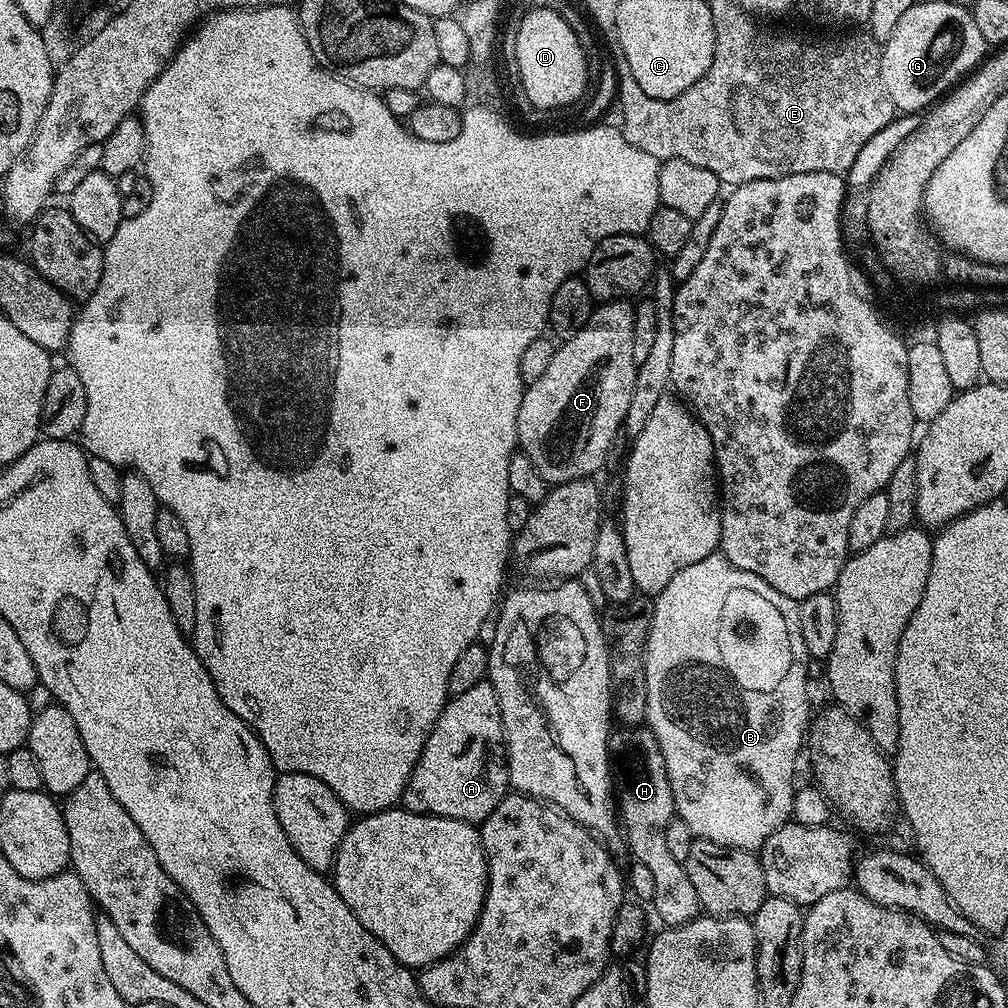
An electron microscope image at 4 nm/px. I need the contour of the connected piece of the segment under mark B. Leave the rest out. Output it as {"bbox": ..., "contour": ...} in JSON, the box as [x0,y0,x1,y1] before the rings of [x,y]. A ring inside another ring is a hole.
{"bbox":[644,554,810,850],"contour":[[[713,554],[702,558],[702,562],[694,562],[694,566],[686,566],[686,570],[678,570],[678,574],[674,574],[674,578],[670,578],[670,586],[666,586],[666,590],[662,590],[659,596],[655,597],[654,604],[656,609],[651,609],[652,629],[648,635],[648,650],[644,653],[644,665],[646,666],[646,694],[648,695],[648,715],[646,717],[647,727],[651,728],[652,733],[658,738],[658,742],[662,746],[662,754],[666,758],[666,770],[672,779],[672,792],[676,795],[676,816],[684,819],[684,824],[693,833],[693,837],[701,840],[709,840],[710,842],[718,842],[727,848],[746,848],[749,850],[759,850],[764,847],[766,838],[770,838],[770,834],[774,834],[783,824],[789,823],[792,815],[792,798],[794,789],[792,779],[794,778],[794,758],[798,754],[798,750],[805,743],[806,733],[810,728],[810,715],[808,716],[808,664],[810,665],[810,657],[806,646],[802,642],[802,626],[800,625],[800,605],[792,602],[788,607],[788,620],[780,613],[780,608],[775,604],[777,599],[776,591],[770,588],[765,580],[758,578],[754,574],[750,574],[746,570],[742,570],[738,566],[731,564],[723,554]]]}

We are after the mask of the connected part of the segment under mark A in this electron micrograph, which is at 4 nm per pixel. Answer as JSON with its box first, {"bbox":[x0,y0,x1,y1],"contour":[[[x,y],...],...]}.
{"bbox":[403,682,509,822],"contour":[[[491,682],[470,686],[466,694],[452,696],[445,704],[404,787],[403,807],[430,816],[483,822],[509,788],[498,694]]]}

